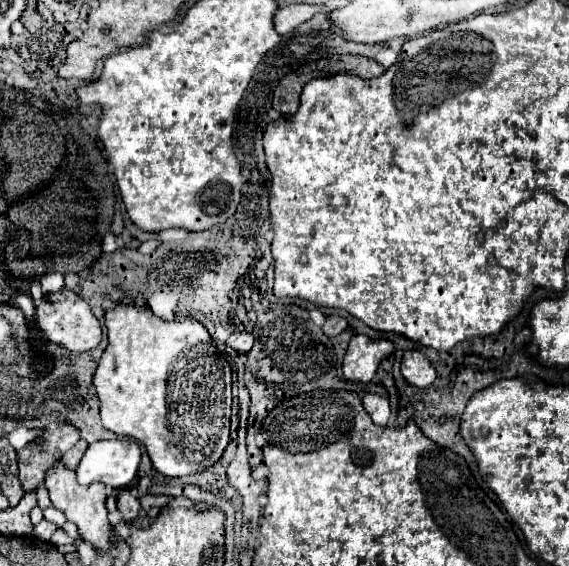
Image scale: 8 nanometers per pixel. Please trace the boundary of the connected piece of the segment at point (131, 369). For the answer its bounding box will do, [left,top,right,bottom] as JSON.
[94,302,232,476]

